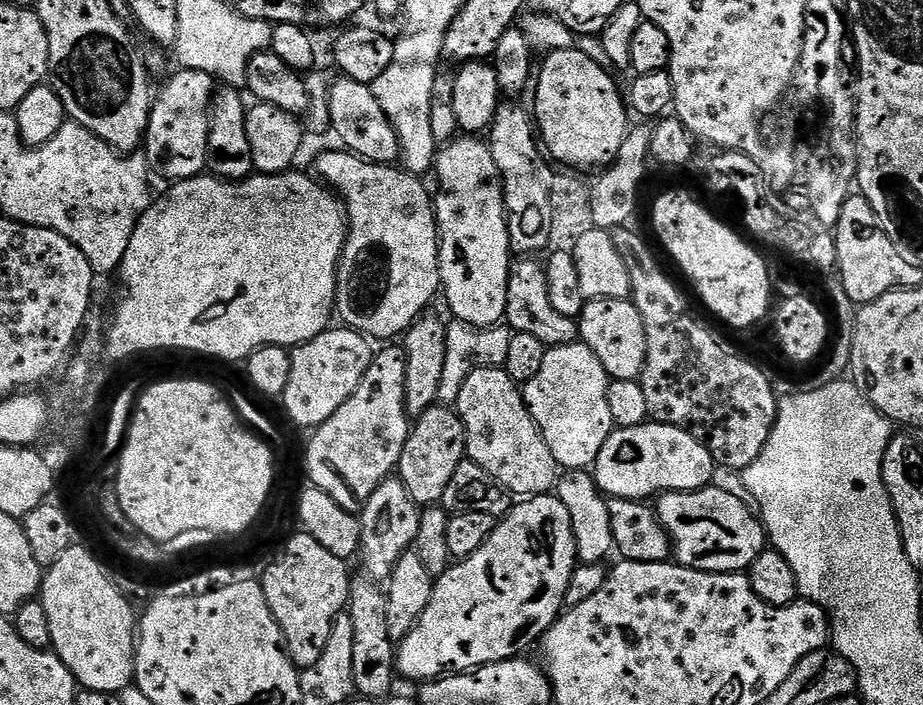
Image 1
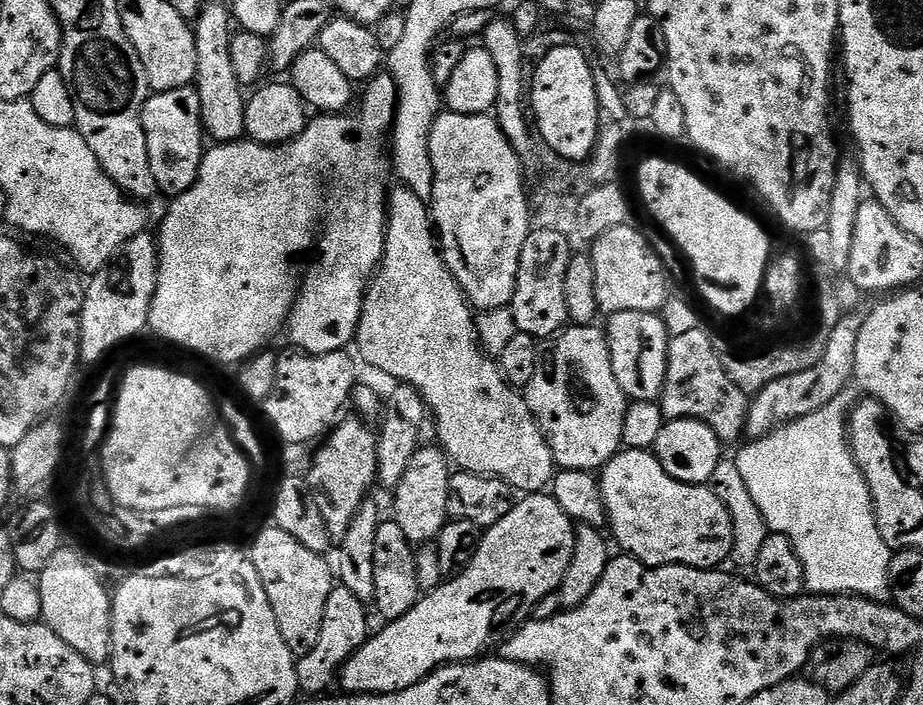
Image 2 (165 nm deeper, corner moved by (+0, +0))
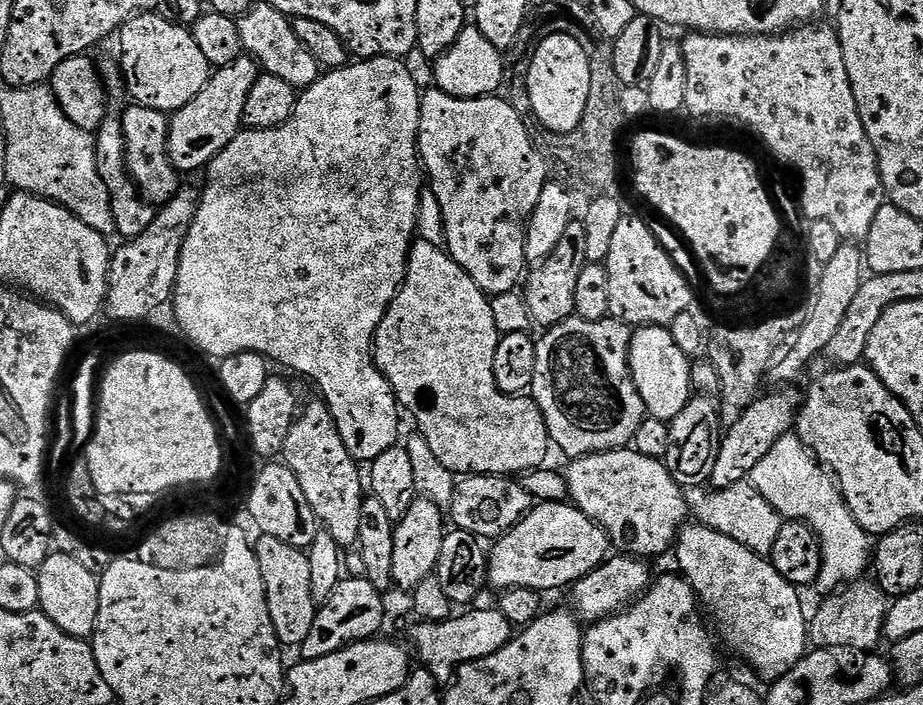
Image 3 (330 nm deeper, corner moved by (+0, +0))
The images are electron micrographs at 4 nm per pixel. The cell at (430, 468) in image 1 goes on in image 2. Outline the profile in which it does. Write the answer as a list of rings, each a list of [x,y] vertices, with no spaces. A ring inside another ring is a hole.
[[[422,446],[410,460],[410,467],[406,470],[406,478],[394,490],[396,496],[396,512],[394,518],[406,538],[413,544],[430,544],[439,536],[449,522],[448,499],[450,498],[450,478],[454,468],[448,459],[447,452],[439,446]]]

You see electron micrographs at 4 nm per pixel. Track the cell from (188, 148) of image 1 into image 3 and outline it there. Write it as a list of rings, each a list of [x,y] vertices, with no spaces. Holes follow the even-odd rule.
[[[129,103],[123,109],[124,137],[128,147],[128,170],[132,180],[138,186],[140,195],[151,204],[163,206],[178,194],[182,186],[181,173],[170,162],[168,153],[168,135],[170,134],[169,113],[150,110],[150,106]]]

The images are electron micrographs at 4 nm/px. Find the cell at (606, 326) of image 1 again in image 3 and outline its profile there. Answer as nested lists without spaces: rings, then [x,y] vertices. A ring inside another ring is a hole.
[[[646,324],[637,327],[632,333],[628,365],[634,378],[634,386],[638,386],[638,394],[642,394],[645,413],[653,420],[672,421],[686,410],[686,406],[694,398],[692,386],[693,361],[682,350],[678,350],[678,342],[674,342],[671,327],[659,324]]]

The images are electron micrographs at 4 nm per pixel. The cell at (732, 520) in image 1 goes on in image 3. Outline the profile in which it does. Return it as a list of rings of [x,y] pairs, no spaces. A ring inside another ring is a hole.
[[[627,447],[575,457],[569,464],[571,466],[565,471],[565,480],[571,501],[603,528],[613,549],[637,558],[653,558],[676,544],[677,535],[689,519],[687,516],[690,516],[690,500],[685,489],[670,474],[664,460],[646,458],[646,454],[638,454]]]

